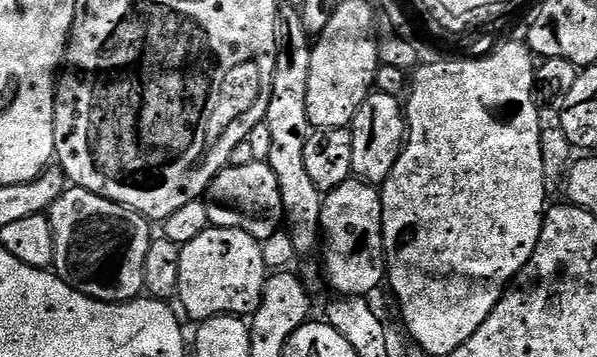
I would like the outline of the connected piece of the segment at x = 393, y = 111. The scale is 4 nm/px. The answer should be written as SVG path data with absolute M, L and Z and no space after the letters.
M373 91L358 106L350 125L354 142L352 176L373 186L383 185L384 179L394 170L406 139L406 121L401 101L390 94Z

